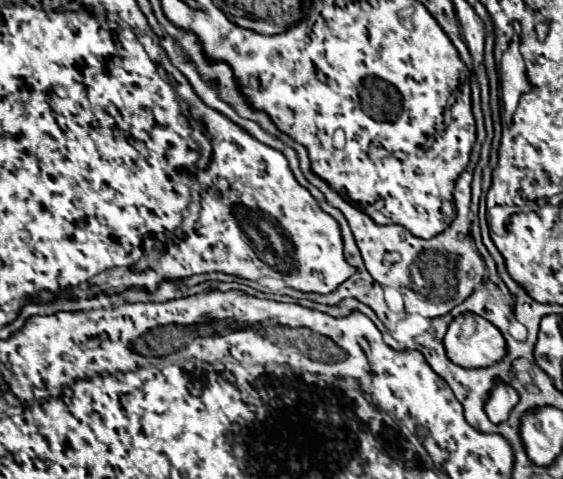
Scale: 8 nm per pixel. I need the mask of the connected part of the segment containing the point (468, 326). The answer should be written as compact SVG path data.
M473 313L455 317L443 343L447 357L465 369L491 367L505 357L505 337L501 331Z

